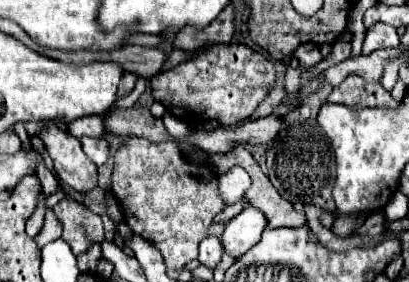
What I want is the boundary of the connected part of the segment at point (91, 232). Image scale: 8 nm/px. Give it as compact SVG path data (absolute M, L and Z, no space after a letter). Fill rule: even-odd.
M63 199L53 207L57 219L63 225L62 238L71 245L75 255L85 253L99 239L103 239L101 217L91 213L75 199Z

